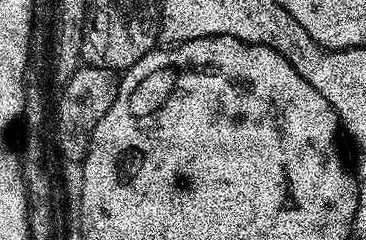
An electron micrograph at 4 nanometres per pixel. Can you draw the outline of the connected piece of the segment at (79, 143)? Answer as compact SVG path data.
M81 65L63 84L60 104L56 107L56 147L60 155L70 162L79 164L86 157L94 129L106 109L114 105L114 97L120 88L120 75L110 69Z

